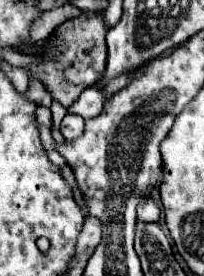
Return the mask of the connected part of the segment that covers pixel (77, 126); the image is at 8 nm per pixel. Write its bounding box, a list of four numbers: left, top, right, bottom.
[60,113,84,141]

